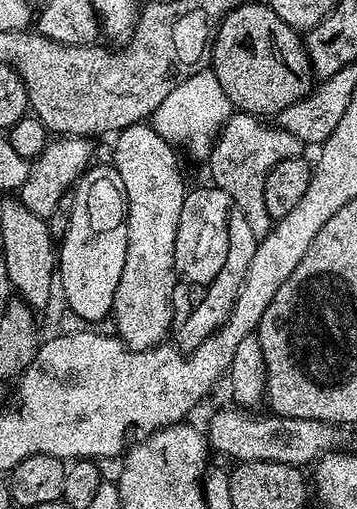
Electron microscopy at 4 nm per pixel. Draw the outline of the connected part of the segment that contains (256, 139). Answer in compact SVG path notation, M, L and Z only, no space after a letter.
M245 113L231 114L214 143L208 160L213 186L220 188L244 213L248 229L252 229L255 240L264 238L270 232L272 220L264 205L264 180L272 173L272 165L280 165L285 159L297 159L303 154L304 144L277 125L271 125L259 116Z

